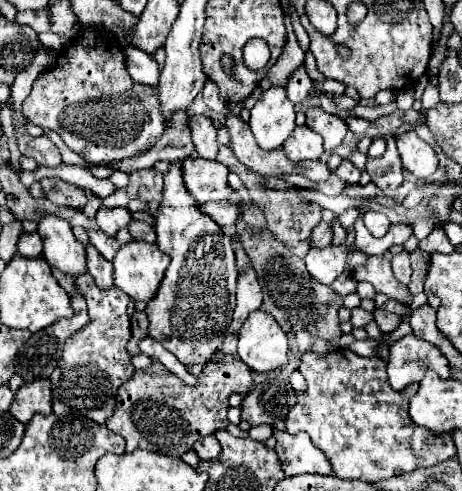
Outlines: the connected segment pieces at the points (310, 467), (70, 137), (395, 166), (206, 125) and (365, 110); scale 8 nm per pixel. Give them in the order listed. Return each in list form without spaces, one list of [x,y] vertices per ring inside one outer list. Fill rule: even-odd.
[[[274,429],[276,453],[280,457],[282,469],[286,475],[302,475],[302,473],[320,473],[330,475],[332,467],[328,457],[324,457],[322,449],[316,449],[308,437],[308,433],[290,435],[286,431]]]
[[[82,29],[77,38],[60,51],[56,65],[34,81],[32,93],[24,101],[24,117],[42,129],[54,129],[74,153],[94,165],[126,159],[150,149],[166,127],[156,87],[140,85],[128,75],[118,41],[109,39],[103,29]]]
[[[386,133],[386,153],[378,159],[368,159],[366,171],[372,177],[372,183],[376,187],[380,187],[384,193],[398,189],[398,185],[402,185],[402,161],[396,149],[396,139],[394,133]]]
[[[192,115],[188,117],[188,127],[192,133],[192,143],[196,147],[196,153],[202,159],[214,159],[218,153],[218,143],[212,119],[206,115]]]
[[[388,103],[388,105],[380,105],[376,108],[357,105],[353,109],[352,115],[368,121],[374,121],[378,117],[390,115],[390,113],[396,113],[396,111],[398,111],[398,105],[396,103]]]

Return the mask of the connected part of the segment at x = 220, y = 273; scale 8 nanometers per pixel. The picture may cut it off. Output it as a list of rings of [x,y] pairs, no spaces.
[[[172,163],[170,171],[164,175],[164,199],[156,213],[156,243],[160,251],[168,253],[172,257],[170,267],[166,269],[164,281],[160,283],[160,289],[152,301],[146,305],[146,315],[150,321],[148,335],[162,341],[162,345],[178,357],[180,363],[186,367],[190,365],[206,365],[210,361],[210,355],[222,345],[224,333],[228,331],[228,325],[232,323],[232,309],[236,305],[236,277],[238,269],[234,263],[234,251],[232,251],[232,239],[222,233],[222,227],[214,223],[208,215],[204,215],[198,209],[196,199],[186,191],[182,181],[180,163]]]

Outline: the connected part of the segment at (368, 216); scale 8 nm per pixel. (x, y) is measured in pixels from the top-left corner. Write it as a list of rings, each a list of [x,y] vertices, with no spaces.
[[[368,211],[368,213],[364,213],[362,219],[364,219],[366,229],[368,229],[374,237],[386,235],[386,231],[388,231],[388,227],[390,227],[388,217],[386,217],[384,213],[380,213],[380,211]]]

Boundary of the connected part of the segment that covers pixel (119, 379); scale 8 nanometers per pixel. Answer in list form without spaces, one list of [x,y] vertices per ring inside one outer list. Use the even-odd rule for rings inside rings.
[[[88,273],[76,279],[76,287],[88,301],[90,321],[76,335],[68,337],[64,343],[60,365],[50,375],[52,381],[52,411],[54,415],[82,415],[98,425],[106,425],[106,419],[112,415],[112,407],[116,405],[116,393],[124,381],[128,381],[134,373],[132,355],[126,345],[132,339],[130,317],[126,313],[126,305],[130,301],[124,291],[118,287],[100,289],[94,285]]]

